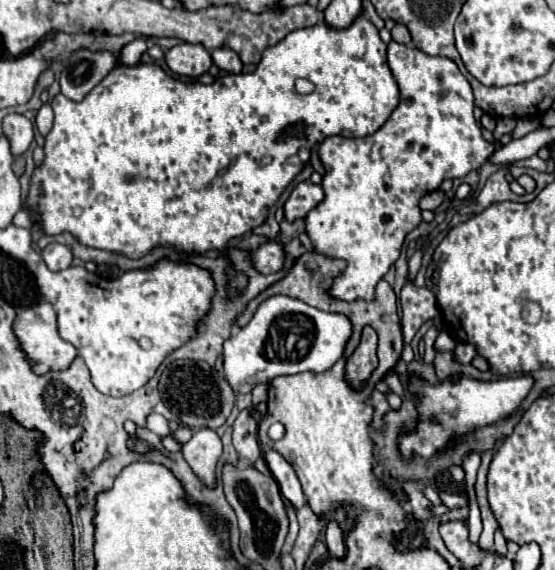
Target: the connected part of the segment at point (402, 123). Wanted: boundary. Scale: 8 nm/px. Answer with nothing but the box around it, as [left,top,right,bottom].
[305,41,495,301]

